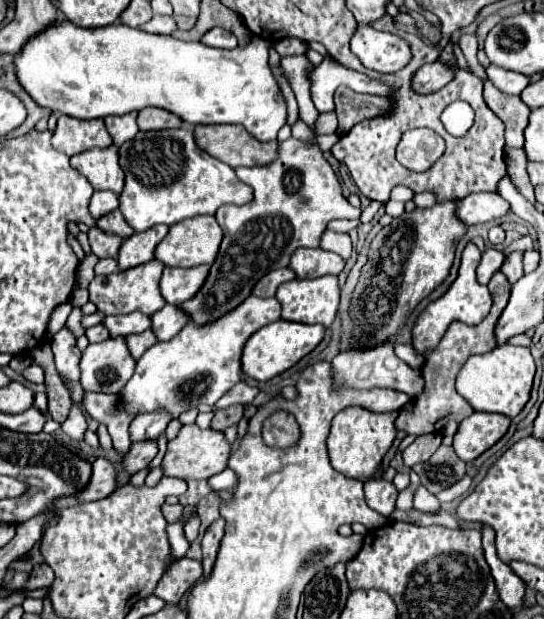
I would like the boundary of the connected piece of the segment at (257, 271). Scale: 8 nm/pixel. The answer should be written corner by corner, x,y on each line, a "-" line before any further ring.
290,137
288,141
280,143
280,153
274,163
264,167
236,167
236,175
240,181
248,183
254,189
254,199
242,207
220,207
216,211
216,219
224,231
218,257
210,269
206,283
202,285
202,291
198,291
194,299
180,305
196,323
210,323
238,307
252,293
256,281
274,269
286,267
290,263
292,251
296,251
298,247
318,247
320,235
332,219
360,219
362,213
362,209
352,207
344,199
336,173
322,157
320,147
312,141
306,143

